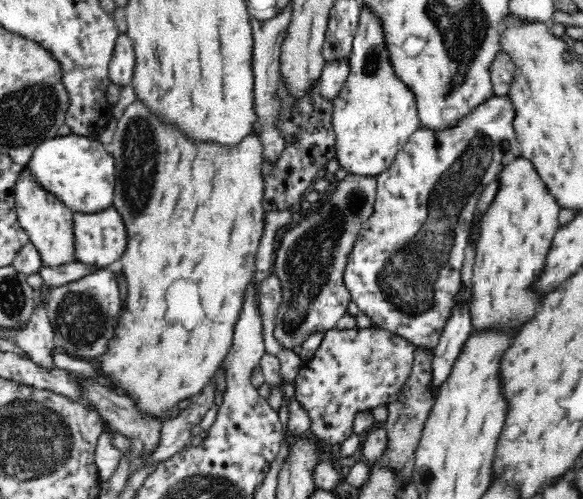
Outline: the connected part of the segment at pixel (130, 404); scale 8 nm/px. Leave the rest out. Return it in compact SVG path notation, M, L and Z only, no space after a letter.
M83 376L82 380L84 380L84 396L100 408L99 414L101 418L105 421L109 421L109 423L117 428L123 436L126 436L129 439L138 438L144 444L139 457L135 457L135 460L131 462L129 476L127 476L129 479L140 469L146 467L145 462L147 462L147 456L151 456L151 454L159 448L159 444L161 444L163 424L166 420L161 416L156 416L156 414L146 414L146 412L144 412L144 410L142 410L132 398L121 395L119 391L116 391L113 388L101 386L99 383L95 382L93 378Z

